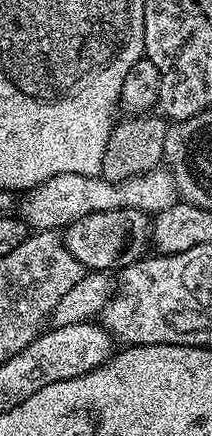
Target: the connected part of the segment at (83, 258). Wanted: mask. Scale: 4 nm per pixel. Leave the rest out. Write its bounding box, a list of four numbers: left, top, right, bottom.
[63,209,152,271]

